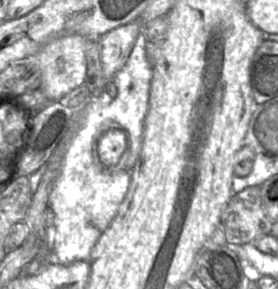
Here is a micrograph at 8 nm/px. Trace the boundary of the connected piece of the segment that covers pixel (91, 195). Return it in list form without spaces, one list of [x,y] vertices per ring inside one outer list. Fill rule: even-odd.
[[[143,26],[127,61],[112,78],[118,90],[117,96],[111,99],[105,88],[101,95],[89,98],[81,110],[75,110],[79,128],[65,152],[61,172],[48,199],[48,207],[54,211],[54,226],[48,227],[47,240],[53,252],[51,262],[67,265],[89,260],[98,239],[117,216],[129,188],[130,173],[139,160],[152,76]],[[116,127],[121,127],[127,134],[128,148],[116,166],[103,172],[93,160],[93,144],[105,131]]]

